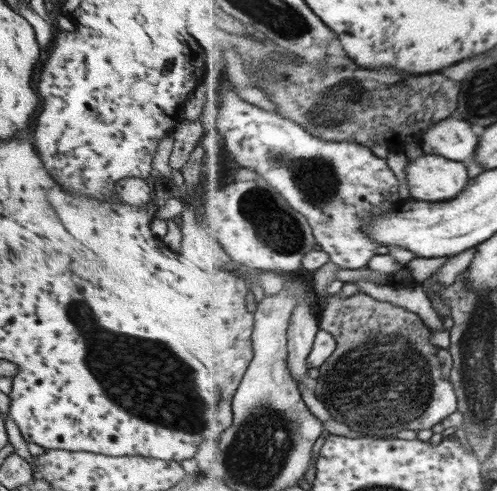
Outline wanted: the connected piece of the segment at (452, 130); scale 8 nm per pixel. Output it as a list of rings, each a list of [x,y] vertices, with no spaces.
[[[447,118],[432,124],[422,136],[422,150],[427,154],[447,156],[449,160],[470,162],[475,156],[479,136],[465,120]]]

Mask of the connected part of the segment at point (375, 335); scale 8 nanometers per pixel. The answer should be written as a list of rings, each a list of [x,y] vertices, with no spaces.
[[[360,292],[348,298],[342,298],[340,295],[333,295],[326,309],[322,312],[319,321],[320,328],[335,336],[338,343],[335,352],[318,368],[318,377],[313,383],[313,391],[315,396],[322,401],[322,404],[326,407],[326,410],[331,416],[339,422],[346,424],[353,430],[364,432],[368,436],[381,436],[381,439],[387,439],[393,438],[394,434],[401,432],[401,430],[429,430],[433,428],[435,424],[443,422],[443,420],[451,416],[453,412],[458,411],[458,392],[454,387],[454,382],[451,380],[454,358],[449,350],[439,348],[432,343],[430,339],[432,332],[417,313],[411,312],[401,306],[391,304],[391,302],[381,302],[381,300],[376,300],[374,297]]]

